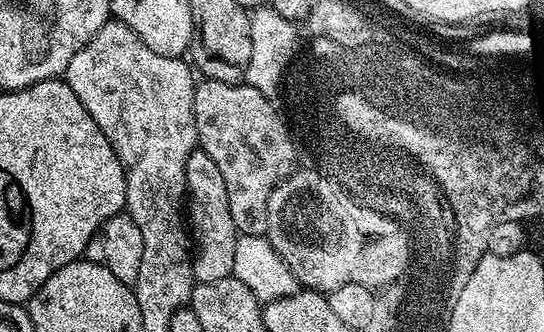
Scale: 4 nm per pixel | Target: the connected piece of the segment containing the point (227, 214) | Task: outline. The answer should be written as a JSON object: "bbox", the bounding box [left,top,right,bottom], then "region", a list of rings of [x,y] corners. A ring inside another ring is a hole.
{"bbox":[186,149,238,283],"region":[[[203,149],[192,152],[186,167],[188,181],[187,202],[190,204],[190,235],[194,240],[194,262],[192,268],[197,283],[213,283],[229,278],[235,269],[235,251],[238,232],[230,211],[226,181]]]}

